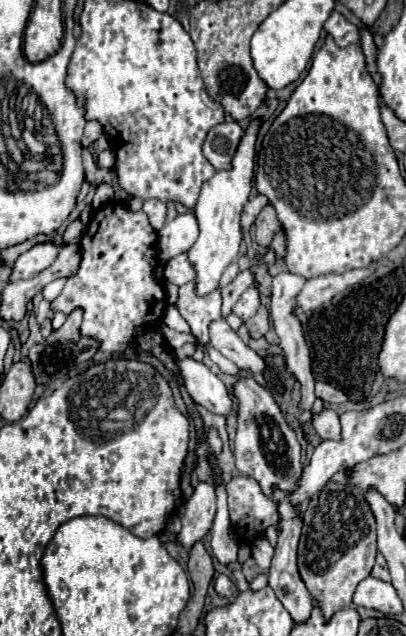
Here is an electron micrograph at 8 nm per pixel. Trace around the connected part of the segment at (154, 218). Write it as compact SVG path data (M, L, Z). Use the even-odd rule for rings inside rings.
M147 200L147 202L143 204L143 212L147 214L147 218L149 218L149 222L151 222L151 226L153 226L155 230L163 228L165 216L167 216L167 206L165 206L161 200Z

